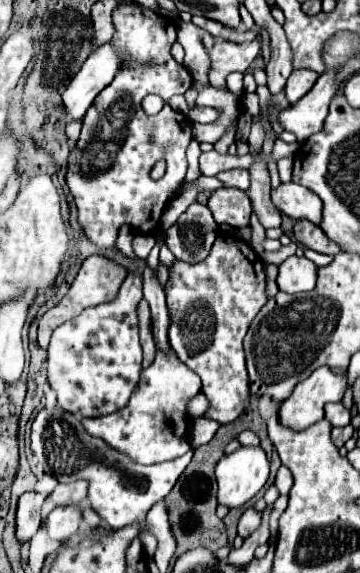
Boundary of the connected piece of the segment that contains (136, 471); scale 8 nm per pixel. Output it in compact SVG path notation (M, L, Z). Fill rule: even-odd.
M60 407L54 409L42 409L34 423L30 433L30 449L32 453L42 453L42 459L46 459L46 465L50 467L50 473L60 483L72 483L78 479L88 481L88 501L92 509L110 525L110 527L126 527L134 521L144 523L144 531L140 531L140 541L146 549L146 553L152 557L156 551L156 537L146 529L146 513L150 507L164 499L174 483L189 465L194 451L190 449L186 454L166 463L158 465L138 465L132 463L130 457L122 455L120 451L106 445L102 439L92 437L84 431L82 423L70 415L68 411L62 411Z

